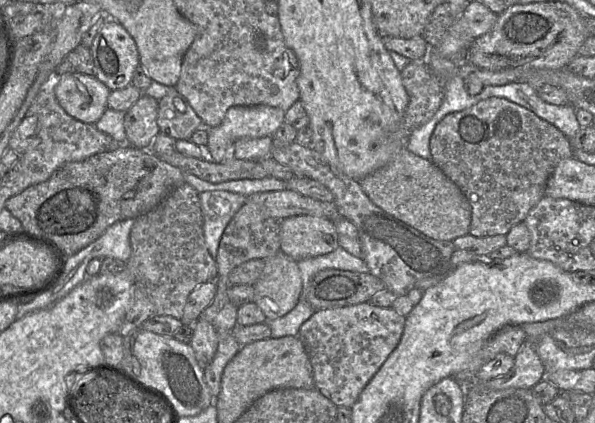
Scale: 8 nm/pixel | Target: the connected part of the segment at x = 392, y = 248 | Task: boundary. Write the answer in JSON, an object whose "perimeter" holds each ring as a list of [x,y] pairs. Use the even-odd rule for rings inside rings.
{"perimeter":[[[296,142],[284,147],[273,144],[269,156],[291,168],[295,176],[318,181],[332,192],[341,217],[353,223],[358,231],[363,261],[369,272],[381,279],[387,290],[396,296],[407,295],[414,288],[424,291],[442,281],[454,268],[452,241],[432,239],[386,213],[369,199],[359,181],[335,172],[312,148]]]}

